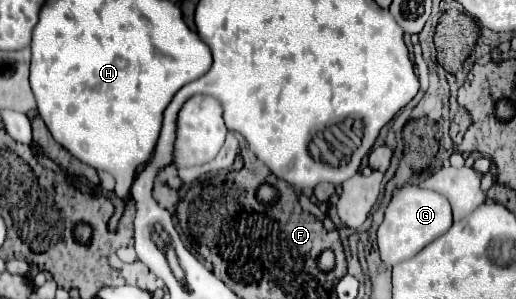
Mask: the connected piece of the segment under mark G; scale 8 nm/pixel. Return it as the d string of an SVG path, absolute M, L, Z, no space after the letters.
M406 185L392 195L384 211L384 221L378 227L380 259L388 265L396 265L404 259L410 259L430 241L434 241L446 229L450 229L450 225L452 225L452 209L444 195L436 191L420 189L416 185Z

